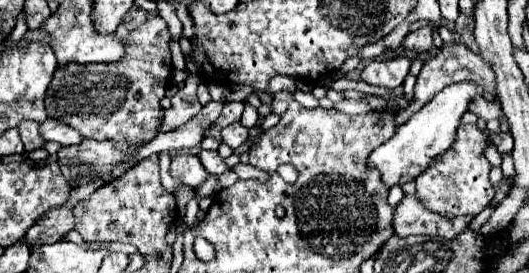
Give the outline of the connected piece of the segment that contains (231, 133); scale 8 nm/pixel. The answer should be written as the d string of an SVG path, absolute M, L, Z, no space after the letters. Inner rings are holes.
M234 123L234 125L228 125L224 131L222 131L222 139L228 147L232 149L238 149L246 139L248 139L248 129L242 127L240 123Z

